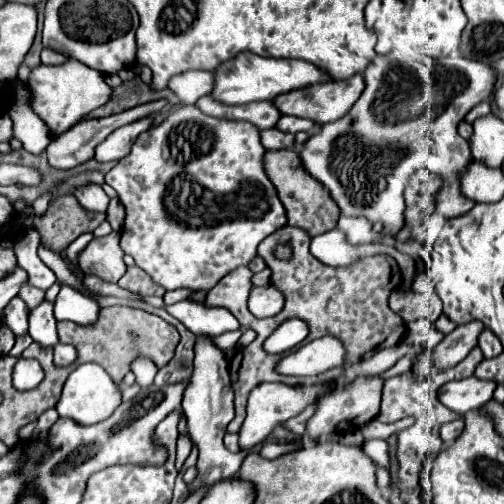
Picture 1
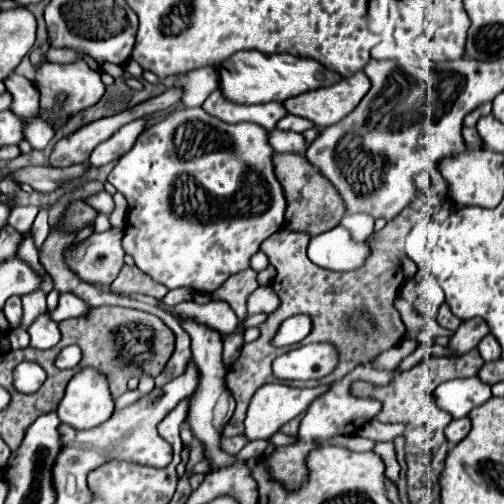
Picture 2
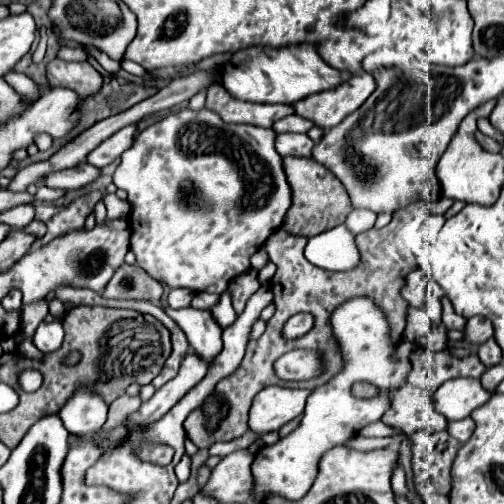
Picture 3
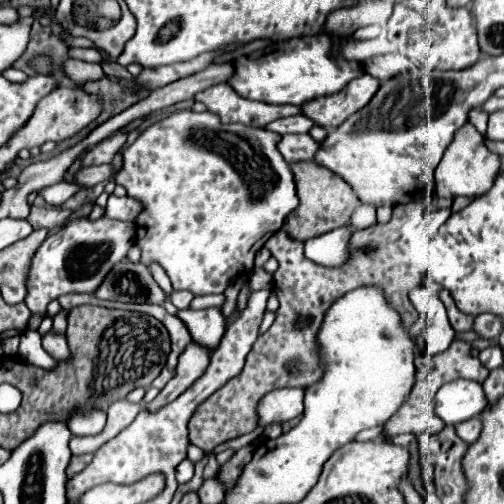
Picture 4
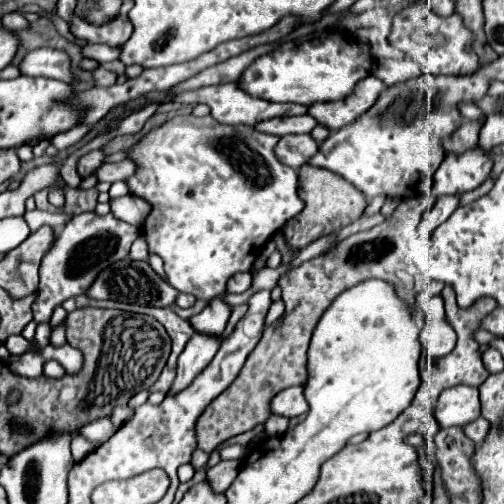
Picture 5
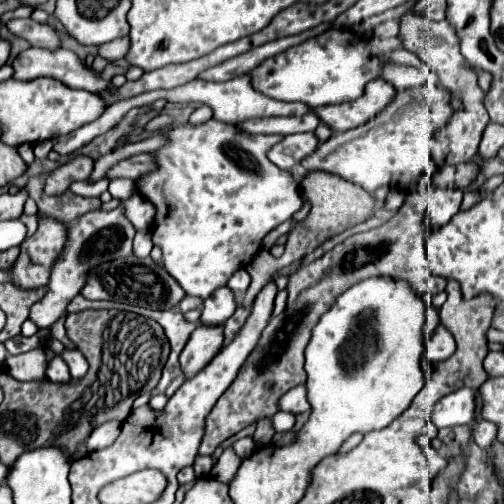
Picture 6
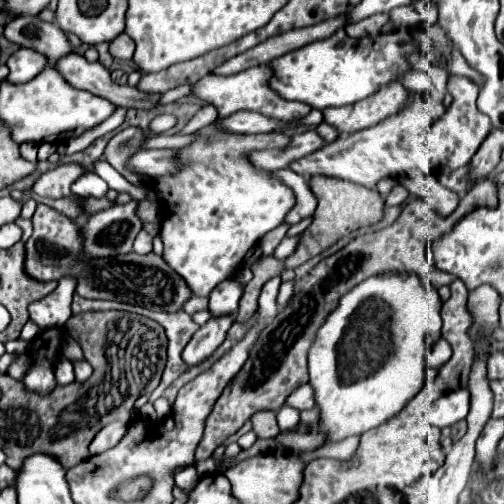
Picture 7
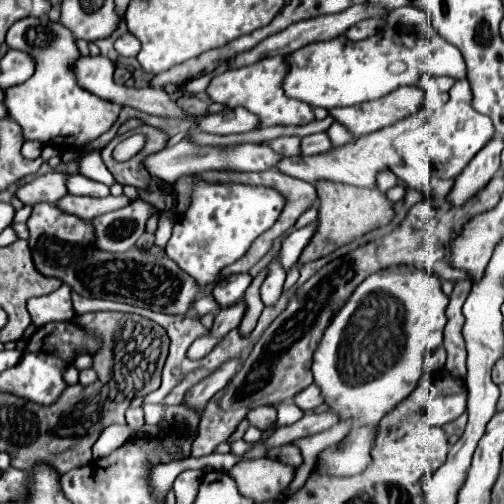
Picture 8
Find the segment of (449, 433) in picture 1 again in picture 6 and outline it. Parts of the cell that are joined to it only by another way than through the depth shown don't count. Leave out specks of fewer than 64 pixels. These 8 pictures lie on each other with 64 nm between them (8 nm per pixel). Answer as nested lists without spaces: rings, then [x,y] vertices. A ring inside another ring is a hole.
[[[478,420],[476,424],[472,424],[472,438],[474,442],[482,448],[488,450],[492,446],[492,442],[496,440],[496,424],[488,422],[488,420]]]

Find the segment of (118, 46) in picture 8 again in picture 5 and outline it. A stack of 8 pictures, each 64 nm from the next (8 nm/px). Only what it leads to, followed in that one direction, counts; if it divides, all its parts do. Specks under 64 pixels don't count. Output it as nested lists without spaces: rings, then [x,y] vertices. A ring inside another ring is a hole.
[[[88,44],[88,46],[82,48],[84,58],[92,58],[92,60],[96,60],[100,64],[116,60],[118,54],[120,54],[120,48],[108,48],[104,44]]]

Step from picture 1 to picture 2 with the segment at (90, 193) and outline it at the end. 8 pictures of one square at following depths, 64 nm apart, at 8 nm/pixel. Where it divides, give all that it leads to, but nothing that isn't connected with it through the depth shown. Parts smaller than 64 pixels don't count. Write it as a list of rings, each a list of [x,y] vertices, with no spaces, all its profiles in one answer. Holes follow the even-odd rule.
[[[98,192],[98,194],[88,196],[86,204],[92,206],[96,212],[102,212],[102,214],[110,214],[114,210],[114,200],[108,192]]]

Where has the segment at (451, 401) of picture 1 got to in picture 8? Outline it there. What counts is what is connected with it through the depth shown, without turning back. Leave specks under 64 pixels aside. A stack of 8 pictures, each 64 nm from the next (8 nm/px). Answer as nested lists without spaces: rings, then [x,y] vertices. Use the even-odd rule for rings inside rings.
[[[466,390],[448,396],[438,396],[424,408],[424,412],[430,416],[434,426],[444,426],[466,412],[466,398],[468,398]]]

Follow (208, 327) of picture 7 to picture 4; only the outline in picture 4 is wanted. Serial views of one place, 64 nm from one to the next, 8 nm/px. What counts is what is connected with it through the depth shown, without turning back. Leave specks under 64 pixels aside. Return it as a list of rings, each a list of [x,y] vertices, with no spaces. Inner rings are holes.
[[[190,344],[180,356],[176,376],[144,408],[148,412],[156,412],[156,410],[164,408],[166,404],[174,402],[182,392],[186,392],[206,372],[208,362],[210,362],[210,352],[204,352],[204,348],[196,348],[196,344]]]

